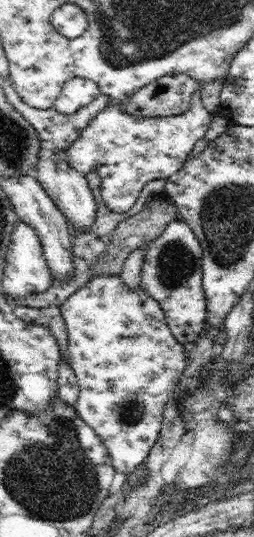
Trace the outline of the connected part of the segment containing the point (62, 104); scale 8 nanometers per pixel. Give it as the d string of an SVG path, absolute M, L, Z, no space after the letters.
M74 77L64 84L54 108L62 114L69 115L100 98L99 86L92 79Z

